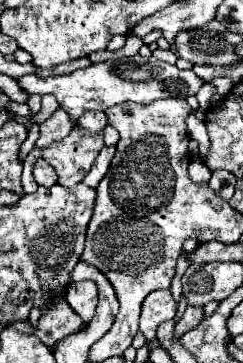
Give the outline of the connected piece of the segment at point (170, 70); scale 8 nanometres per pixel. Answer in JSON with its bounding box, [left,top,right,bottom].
[19,54,205,122]

